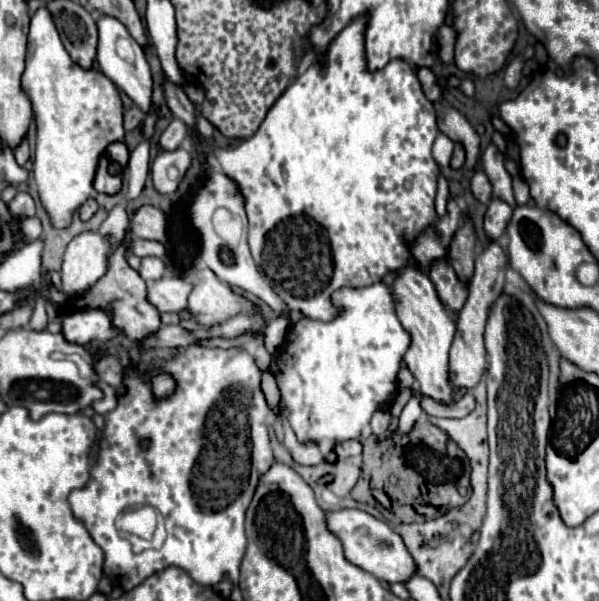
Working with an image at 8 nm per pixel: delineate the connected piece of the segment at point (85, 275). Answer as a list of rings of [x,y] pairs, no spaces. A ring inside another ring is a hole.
[[[83,232],[77,238],[73,238],[73,242],[67,246],[65,256],[63,256],[59,290],[69,298],[69,296],[75,296],[83,290],[87,290],[89,286],[93,286],[105,274],[105,258],[109,258],[111,252],[113,252],[113,248],[107,244],[107,240],[99,232]]]

